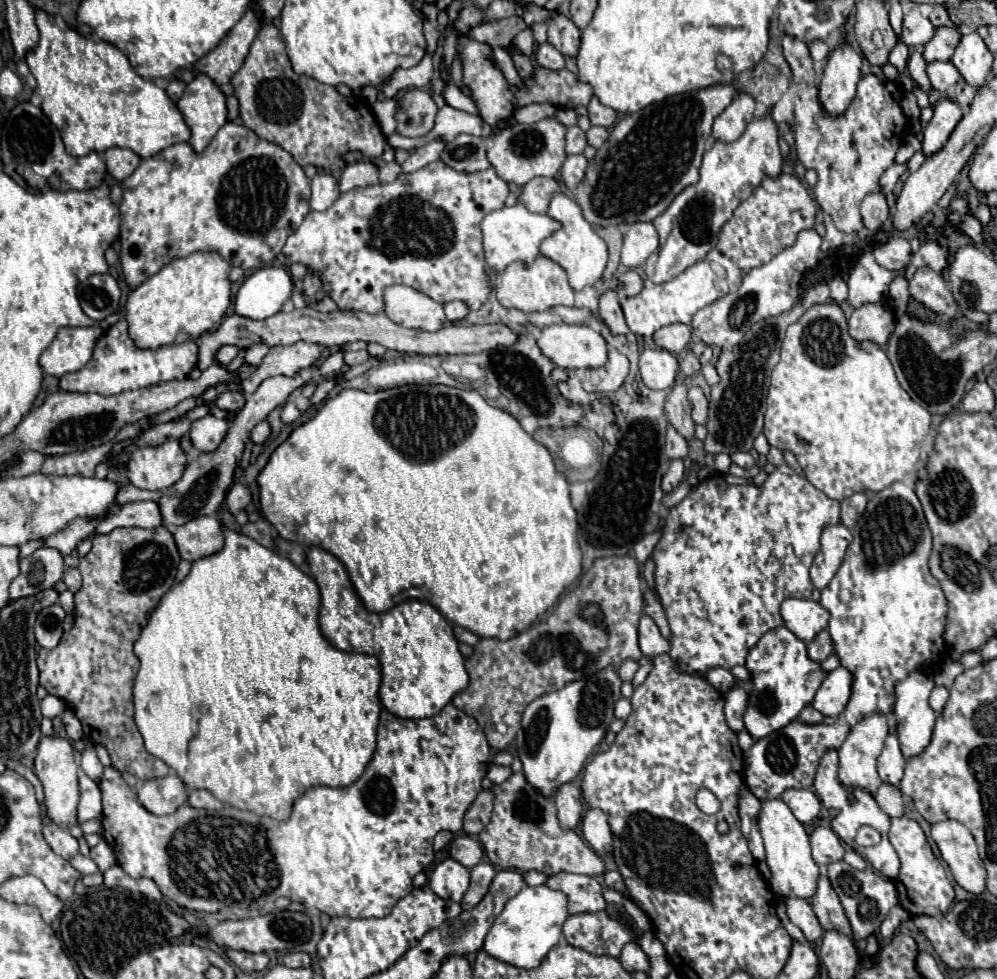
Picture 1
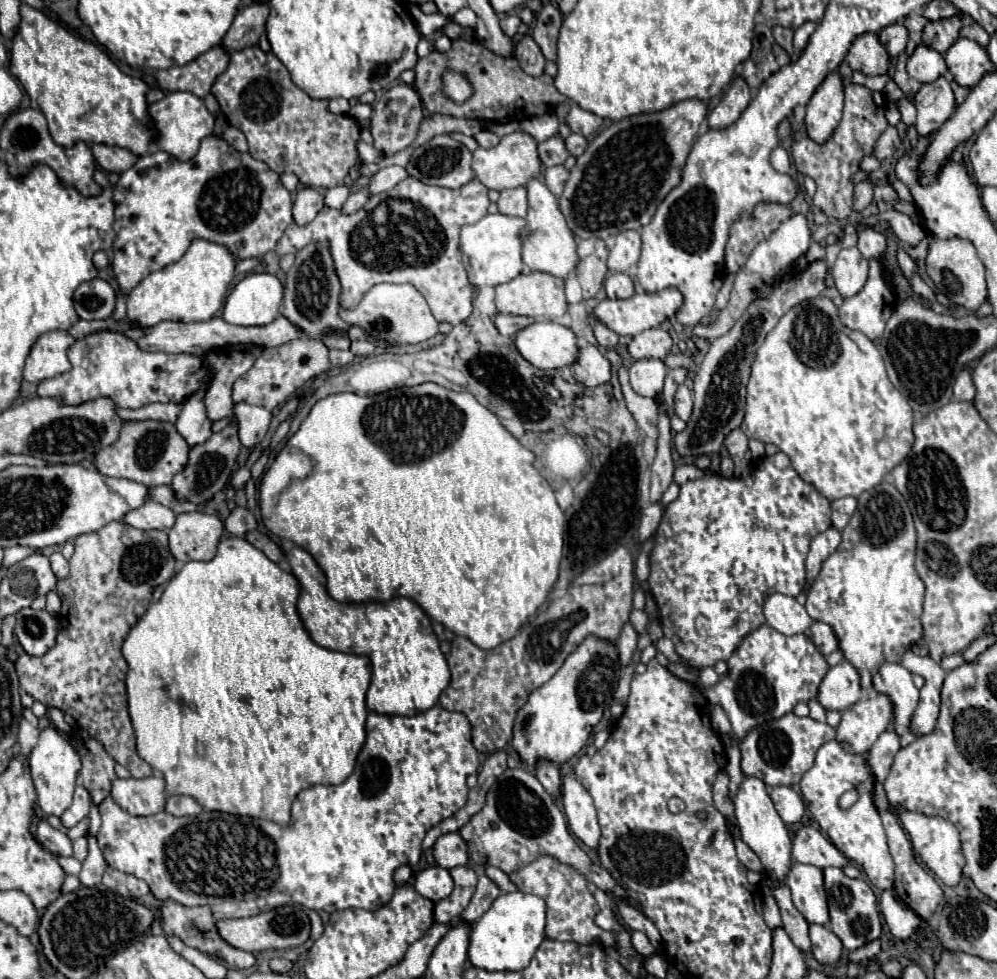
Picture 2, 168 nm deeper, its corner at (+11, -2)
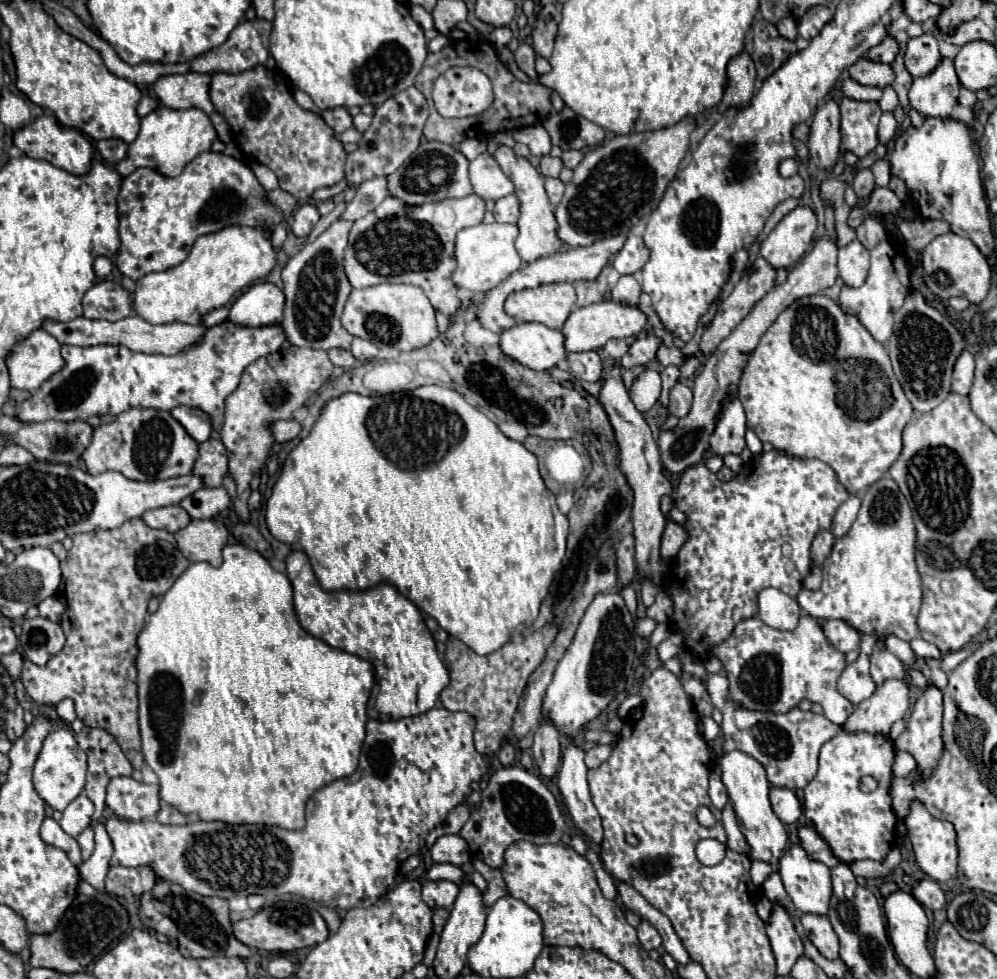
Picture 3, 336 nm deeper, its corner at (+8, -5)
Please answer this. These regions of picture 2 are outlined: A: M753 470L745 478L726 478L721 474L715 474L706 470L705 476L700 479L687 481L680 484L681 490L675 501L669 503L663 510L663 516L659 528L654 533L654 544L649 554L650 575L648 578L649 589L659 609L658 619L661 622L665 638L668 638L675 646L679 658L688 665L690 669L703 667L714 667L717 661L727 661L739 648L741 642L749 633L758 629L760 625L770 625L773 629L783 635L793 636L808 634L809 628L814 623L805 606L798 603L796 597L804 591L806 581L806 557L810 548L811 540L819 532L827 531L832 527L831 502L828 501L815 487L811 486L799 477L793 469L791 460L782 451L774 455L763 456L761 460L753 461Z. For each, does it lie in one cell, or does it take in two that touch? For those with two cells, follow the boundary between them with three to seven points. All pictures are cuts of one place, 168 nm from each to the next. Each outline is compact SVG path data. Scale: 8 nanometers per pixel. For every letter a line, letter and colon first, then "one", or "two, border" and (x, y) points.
A: two, border (795, 598), (778, 591), (773, 592), (762, 604), (766, 623)

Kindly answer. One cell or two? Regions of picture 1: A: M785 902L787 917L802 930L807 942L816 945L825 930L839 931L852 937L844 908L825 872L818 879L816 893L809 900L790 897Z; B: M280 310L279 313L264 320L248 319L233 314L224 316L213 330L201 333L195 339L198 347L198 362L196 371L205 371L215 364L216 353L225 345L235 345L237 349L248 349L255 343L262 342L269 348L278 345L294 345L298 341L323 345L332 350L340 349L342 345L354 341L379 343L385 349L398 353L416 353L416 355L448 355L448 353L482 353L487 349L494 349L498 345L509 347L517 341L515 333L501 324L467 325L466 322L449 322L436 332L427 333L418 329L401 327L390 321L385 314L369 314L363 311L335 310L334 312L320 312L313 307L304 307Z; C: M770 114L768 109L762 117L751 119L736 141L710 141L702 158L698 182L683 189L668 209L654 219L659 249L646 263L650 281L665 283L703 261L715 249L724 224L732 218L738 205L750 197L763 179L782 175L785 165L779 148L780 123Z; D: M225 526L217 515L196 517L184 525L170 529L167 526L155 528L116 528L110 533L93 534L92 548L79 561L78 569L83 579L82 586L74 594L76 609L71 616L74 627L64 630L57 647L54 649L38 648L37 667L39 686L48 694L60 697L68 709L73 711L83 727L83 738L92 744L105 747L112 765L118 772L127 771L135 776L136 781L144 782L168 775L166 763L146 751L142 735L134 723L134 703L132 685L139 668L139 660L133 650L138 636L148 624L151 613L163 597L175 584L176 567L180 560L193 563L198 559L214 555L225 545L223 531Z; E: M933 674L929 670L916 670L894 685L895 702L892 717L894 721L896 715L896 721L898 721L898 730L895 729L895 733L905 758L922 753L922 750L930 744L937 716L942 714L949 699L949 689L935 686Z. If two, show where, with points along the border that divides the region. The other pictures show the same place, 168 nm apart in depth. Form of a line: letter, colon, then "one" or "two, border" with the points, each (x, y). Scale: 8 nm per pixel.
A: two, border (809, 900), (815, 917), (825, 929)
B: one
C: one
D: two, border (172, 529), (174, 542), (181, 558)
E: two, border (935, 686), (929, 694), (928, 703), (936, 716)

